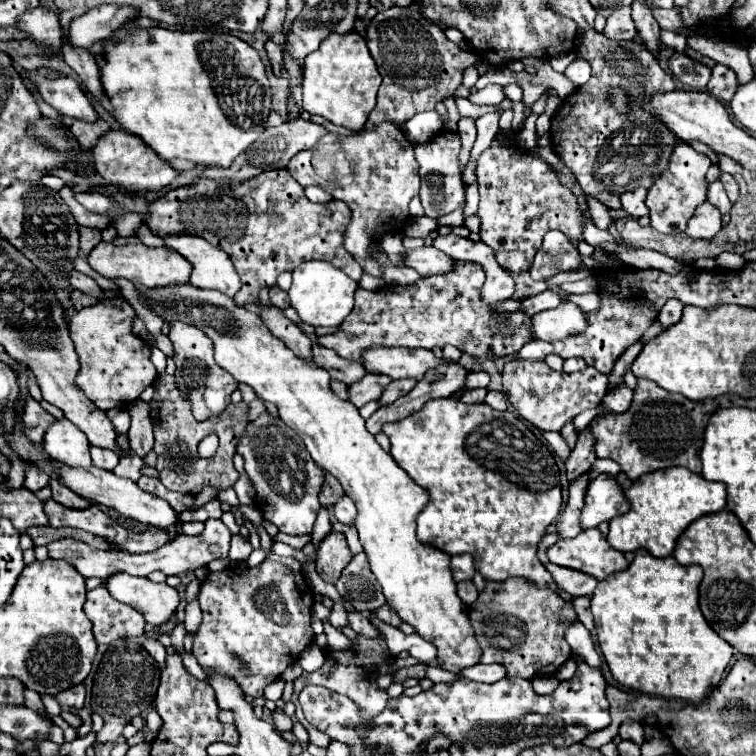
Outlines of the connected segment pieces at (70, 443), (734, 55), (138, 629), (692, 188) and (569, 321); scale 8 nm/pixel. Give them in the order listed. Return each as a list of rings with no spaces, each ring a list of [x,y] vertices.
[[[59,419],[45,433],[45,453],[51,459],[69,463],[71,467],[89,467],[89,441],[83,431],[79,431],[71,421]]]
[[[697,35],[689,37],[687,45],[693,47],[695,51],[699,51],[701,55],[707,55],[707,53],[709,55],[719,55],[719,61],[729,65],[737,73],[739,85],[745,85],[753,79],[753,69],[751,69],[751,63],[749,63],[747,49],[737,47],[733,43],[711,41],[707,37],[697,37]]]
[[[103,585],[87,591],[85,613],[93,623],[93,635],[97,643],[139,637],[145,631],[145,619],[135,609],[115,601]]]
[[[675,143],[671,151],[669,167],[655,179],[651,189],[647,191],[645,205],[649,207],[649,217],[653,229],[661,233],[683,233],[687,227],[689,217],[693,215],[695,207],[707,199],[707,183],[705,173],[711,167],[707,155],[695,151],[689,143]]]
[[[563,301],[557,309],[541,311],[539,315],[531,317],[531,337],[541,341],[565,339],[569,335],[577,335],[577,331],[583,329],[585,313],[569,301]]]

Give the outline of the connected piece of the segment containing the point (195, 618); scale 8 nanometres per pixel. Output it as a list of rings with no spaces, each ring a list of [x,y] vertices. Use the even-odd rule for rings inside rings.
[[[197,601],[187,603],[187,607],[185,607],[185,621],[183,623],[185,623],[187,631],[191,631],[191,633],[197,631],[197,627],[201,623],[201,611],[199,611],[199,603]]]

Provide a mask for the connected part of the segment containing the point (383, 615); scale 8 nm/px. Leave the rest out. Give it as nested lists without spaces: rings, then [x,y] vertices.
[[[385,605],[385,607],[379,607],[377,609],[377,613],[375,613],[379,619],[383,619],[385,623],[389,623],[389,625],[399,625],[401,623],[401,619],[397,619],[397,613],[389,607],[389,605]]]

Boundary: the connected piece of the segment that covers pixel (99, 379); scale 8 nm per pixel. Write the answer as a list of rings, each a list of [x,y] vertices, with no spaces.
[[[105,299],[77,311],[69,319],[71,339],[75,341],[81,363],[75,383],[103,411],[127,409],[157,377],[157,369],[149,359],[149,345],[131,331],[133,319],[133,307],[121,299]]]

